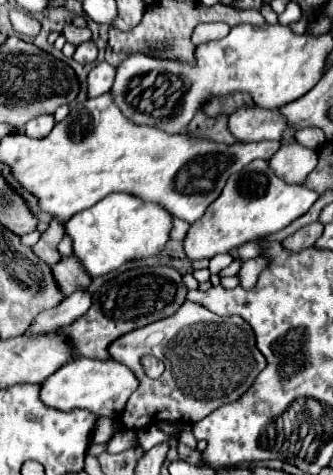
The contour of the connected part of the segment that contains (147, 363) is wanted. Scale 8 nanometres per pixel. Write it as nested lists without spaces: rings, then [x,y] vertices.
[[[143,357],[141,359],[141,365],[143,365],[143,369],[145,369],[145,373],[149,375],[149,377],[159,377],[161,373],[163,373],[163,363],[157,359],[157,357]]]

